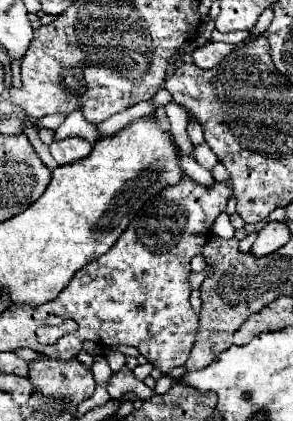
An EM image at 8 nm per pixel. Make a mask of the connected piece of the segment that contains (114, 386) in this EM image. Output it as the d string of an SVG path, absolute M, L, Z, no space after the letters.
M127 366L111 376L107 390L109 390L111 398L121 398L125 392L135 392L137 398L141 398L141 400L147 400L154 395L154 391L148 388L143 381L137 380Z

